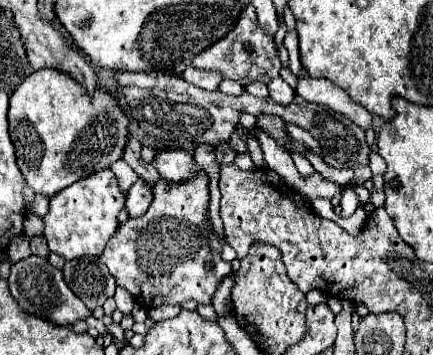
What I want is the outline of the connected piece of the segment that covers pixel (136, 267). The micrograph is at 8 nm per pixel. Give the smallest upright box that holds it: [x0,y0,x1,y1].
[99,166,231,310]

